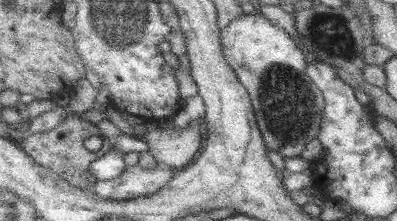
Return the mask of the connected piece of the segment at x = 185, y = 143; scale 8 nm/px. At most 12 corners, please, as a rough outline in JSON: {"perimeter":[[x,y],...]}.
{"perimeter":[[199,123],[138,136],[160,166],[181,170],[199,156]]}

